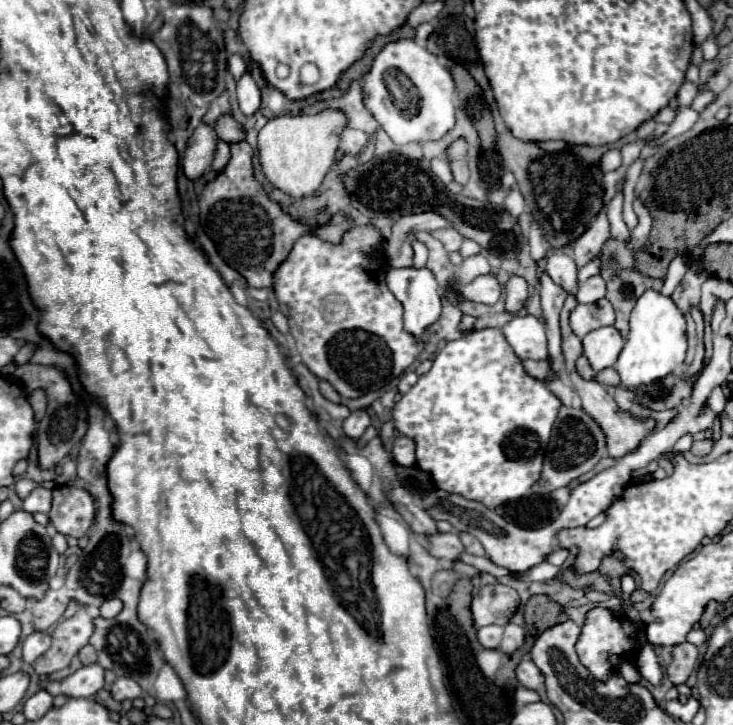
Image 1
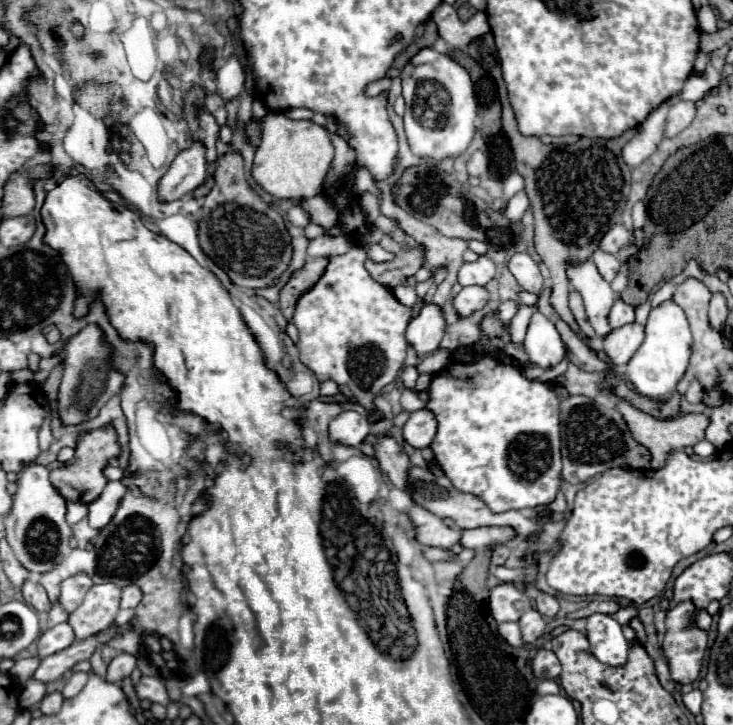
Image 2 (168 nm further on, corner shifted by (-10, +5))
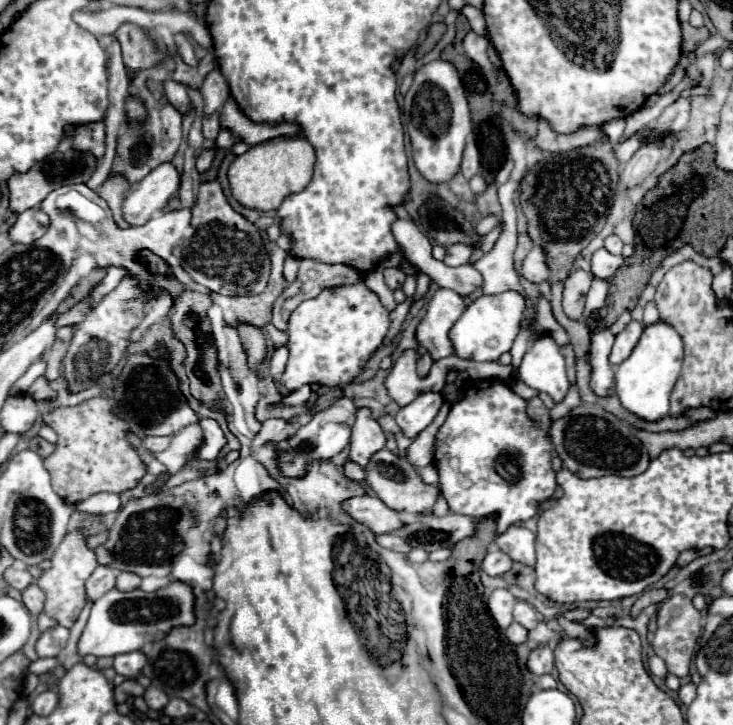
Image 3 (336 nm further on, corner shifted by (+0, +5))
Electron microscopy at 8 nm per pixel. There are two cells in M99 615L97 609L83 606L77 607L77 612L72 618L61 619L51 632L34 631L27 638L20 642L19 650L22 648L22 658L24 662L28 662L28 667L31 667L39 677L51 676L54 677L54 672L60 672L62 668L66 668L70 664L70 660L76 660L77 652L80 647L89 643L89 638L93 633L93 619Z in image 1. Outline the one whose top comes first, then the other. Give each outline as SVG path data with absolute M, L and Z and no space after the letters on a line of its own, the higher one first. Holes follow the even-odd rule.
M83 606L77 607L77 612L72 618L61 619L57 625L51 630L51 647L31 666L32 672L39 677L54 677L54 672L60 672L62 668L66 668L70 664L70 660L76 660L77 652L80 647L89 643L89 638L93 633L93 619L99 615L97 609Z
M34 631L20 642L19 650L22 648L22 658L28 667L50 649L51 643L51 632L47 631Z

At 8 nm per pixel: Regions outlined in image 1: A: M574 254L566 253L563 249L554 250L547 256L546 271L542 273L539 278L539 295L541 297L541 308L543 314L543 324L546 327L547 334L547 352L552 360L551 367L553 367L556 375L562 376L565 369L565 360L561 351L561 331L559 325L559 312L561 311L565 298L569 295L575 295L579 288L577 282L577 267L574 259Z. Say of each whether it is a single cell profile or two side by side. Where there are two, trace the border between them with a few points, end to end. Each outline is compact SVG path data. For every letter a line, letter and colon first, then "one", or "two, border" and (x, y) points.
A: two, border (546, 270), (546, 274), (569, 294)

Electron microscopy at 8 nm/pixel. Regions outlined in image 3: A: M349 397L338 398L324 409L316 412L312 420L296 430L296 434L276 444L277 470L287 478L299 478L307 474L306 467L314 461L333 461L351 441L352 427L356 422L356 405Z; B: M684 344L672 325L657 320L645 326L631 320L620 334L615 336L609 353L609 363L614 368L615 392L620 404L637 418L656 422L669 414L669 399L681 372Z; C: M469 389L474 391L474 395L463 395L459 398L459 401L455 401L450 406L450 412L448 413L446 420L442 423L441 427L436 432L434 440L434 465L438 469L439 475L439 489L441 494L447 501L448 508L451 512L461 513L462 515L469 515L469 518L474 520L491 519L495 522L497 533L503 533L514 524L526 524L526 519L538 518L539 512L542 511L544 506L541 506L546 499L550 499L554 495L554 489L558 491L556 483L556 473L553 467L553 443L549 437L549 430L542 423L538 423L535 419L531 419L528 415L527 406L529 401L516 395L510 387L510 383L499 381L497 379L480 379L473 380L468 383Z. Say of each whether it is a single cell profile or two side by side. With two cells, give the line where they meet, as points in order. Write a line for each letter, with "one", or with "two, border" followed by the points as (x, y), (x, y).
A: one
B: two, border (645, 326), (631, 353), (622, 362), (613, 366)
C: one

